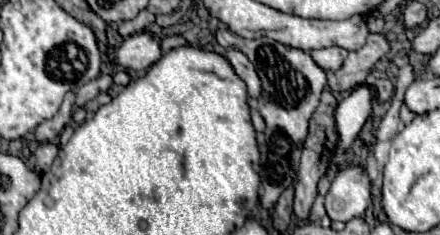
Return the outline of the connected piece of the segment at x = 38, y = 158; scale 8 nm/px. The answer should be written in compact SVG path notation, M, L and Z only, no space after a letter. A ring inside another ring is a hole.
M39 144L39 148L35 150L35 172L43 174L47 172L47 168L51 168L55 156L57 156L57 146L55 144Z

